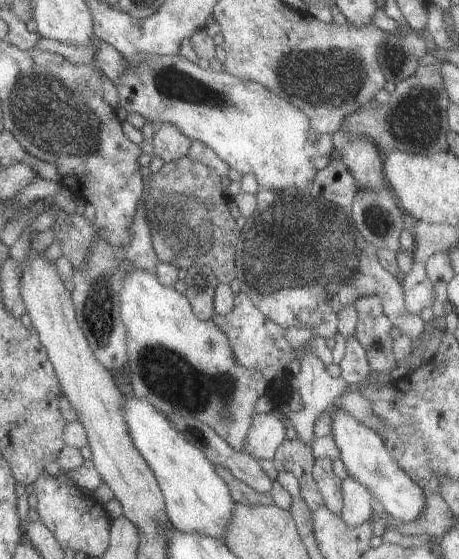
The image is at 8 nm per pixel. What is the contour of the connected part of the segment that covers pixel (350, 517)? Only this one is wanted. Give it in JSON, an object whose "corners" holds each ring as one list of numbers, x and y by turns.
{"corners":[[347,477,341,483,341,495,343,495,343,509,339,517,343,519,343,523,347,527,363,525,375,507,373,495,351,477]]}

